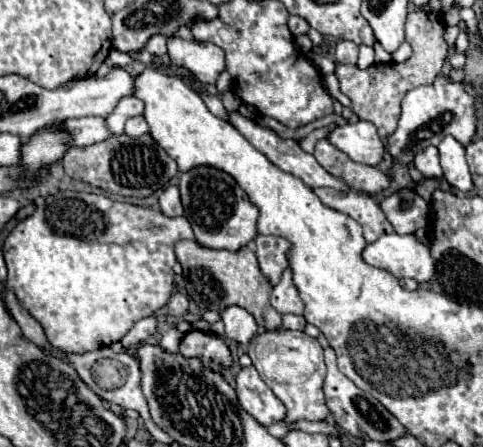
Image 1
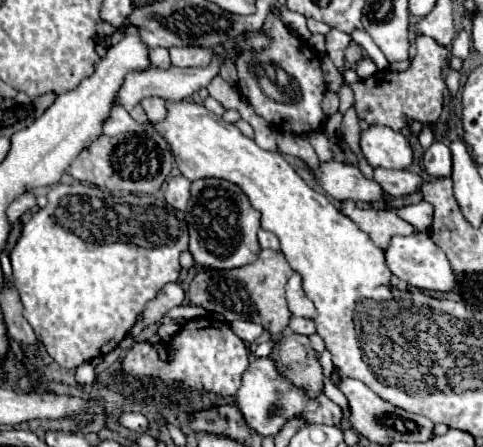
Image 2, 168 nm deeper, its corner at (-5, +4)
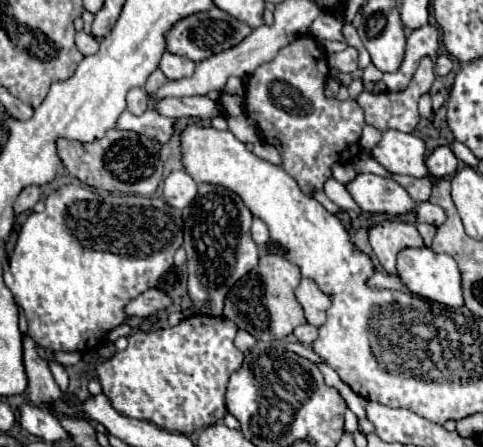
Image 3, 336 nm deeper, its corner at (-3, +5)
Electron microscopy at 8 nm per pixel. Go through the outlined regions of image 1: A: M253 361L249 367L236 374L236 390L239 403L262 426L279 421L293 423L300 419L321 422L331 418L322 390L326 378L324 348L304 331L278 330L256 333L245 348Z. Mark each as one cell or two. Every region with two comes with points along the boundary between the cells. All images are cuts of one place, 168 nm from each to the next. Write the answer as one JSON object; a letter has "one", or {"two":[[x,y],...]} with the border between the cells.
{"A":{"two":[[251,365],[256,369],[262,381],[284,405],[285,420]]}}

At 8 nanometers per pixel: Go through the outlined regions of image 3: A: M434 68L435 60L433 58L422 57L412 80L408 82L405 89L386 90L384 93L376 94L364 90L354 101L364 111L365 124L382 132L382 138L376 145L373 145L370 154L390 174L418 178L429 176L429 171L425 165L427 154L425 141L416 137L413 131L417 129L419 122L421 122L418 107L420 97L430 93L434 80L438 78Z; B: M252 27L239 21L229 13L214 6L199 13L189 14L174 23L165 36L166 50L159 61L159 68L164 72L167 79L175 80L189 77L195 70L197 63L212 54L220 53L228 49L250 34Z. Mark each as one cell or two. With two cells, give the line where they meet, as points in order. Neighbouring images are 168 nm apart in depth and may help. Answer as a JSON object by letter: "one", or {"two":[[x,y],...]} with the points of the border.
{"A":{"two":[[382,132],[387,128],[395,128],[412,133]]},"B":{"two":[[166,50],[190,58],[196,63]]}}

